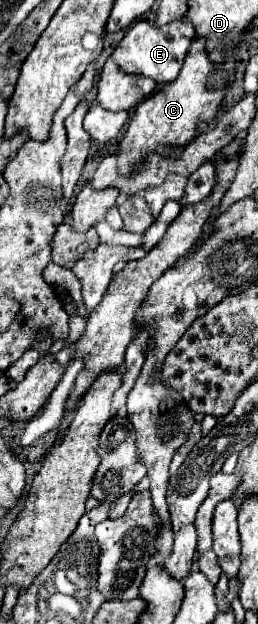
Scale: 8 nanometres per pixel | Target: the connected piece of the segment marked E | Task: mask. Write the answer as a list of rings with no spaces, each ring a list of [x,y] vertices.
[[[185,17],[177,19],[173,23],[167,23],[163,27],[157,27],[149,21],[139,21],[121,39],[121,43],[113,51],[111,59],[115,61],[115,65],[119,65],[119,69],[123,69],[129,75],[145,75],[145,77],[153,79],[155,83],[171,83],[177,79],[177,75],[181,71],[185,53],[193,39],[193,31],[195,31],[193,25]]]

